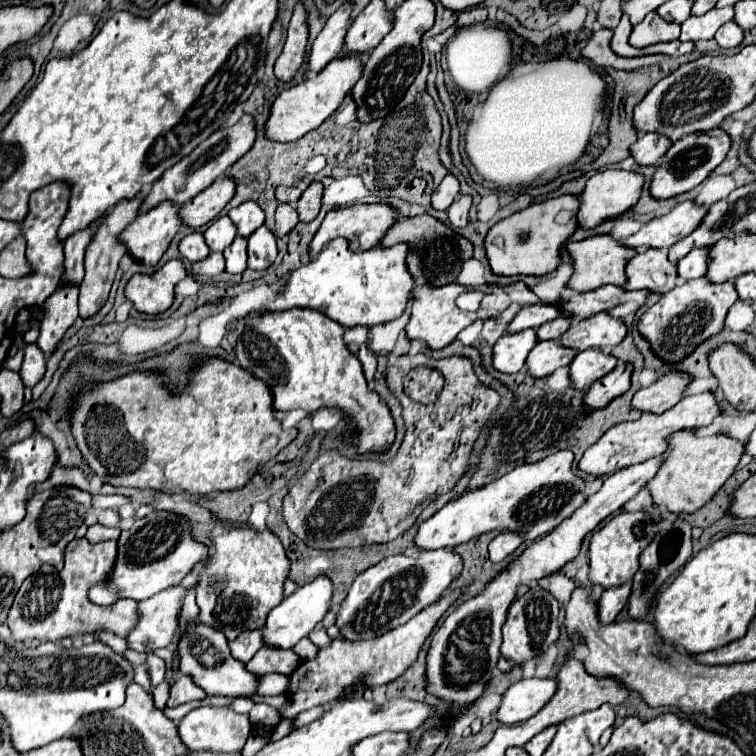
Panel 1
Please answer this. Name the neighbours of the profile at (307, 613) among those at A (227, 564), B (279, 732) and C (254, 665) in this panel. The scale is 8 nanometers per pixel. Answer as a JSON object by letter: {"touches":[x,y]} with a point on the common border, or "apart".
{"A":{"touches":[270,611]},"B":"apart","C":{"touches":[277,647]}}

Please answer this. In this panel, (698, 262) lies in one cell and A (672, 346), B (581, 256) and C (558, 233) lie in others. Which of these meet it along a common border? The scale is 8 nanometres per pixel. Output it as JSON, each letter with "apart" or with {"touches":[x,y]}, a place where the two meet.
{"A":{"touches":[693,279]},"B":"apart","C":"apart"}

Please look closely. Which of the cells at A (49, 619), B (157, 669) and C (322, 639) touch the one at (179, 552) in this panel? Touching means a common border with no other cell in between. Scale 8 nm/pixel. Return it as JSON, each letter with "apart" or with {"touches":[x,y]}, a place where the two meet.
{"A":{"touches":[106,581]},"B":"apart","C":"apart"}

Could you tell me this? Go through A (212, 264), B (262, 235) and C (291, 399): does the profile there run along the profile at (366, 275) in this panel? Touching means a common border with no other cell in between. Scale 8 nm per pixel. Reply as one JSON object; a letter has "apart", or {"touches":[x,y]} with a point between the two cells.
{"A":"apart","B":"apart","C":{"touches":[308,308]}}

